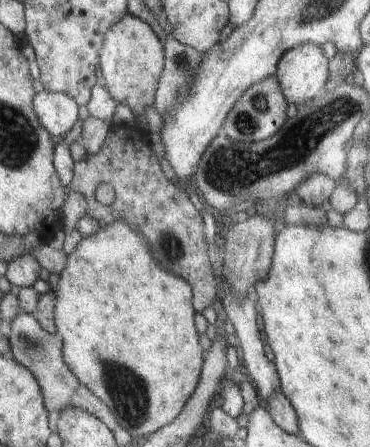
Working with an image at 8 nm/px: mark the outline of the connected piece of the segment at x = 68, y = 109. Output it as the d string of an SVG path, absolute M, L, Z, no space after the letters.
M43 90L35 104L36 114L52 136L64 137L77 126L79 104L71 95Z

